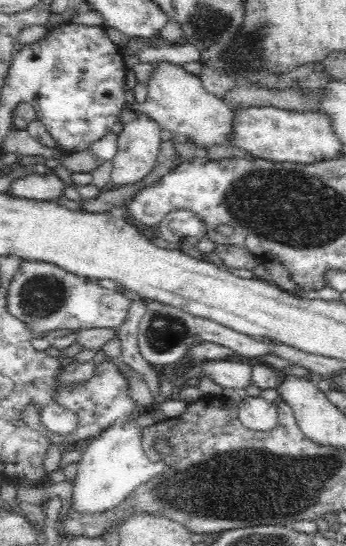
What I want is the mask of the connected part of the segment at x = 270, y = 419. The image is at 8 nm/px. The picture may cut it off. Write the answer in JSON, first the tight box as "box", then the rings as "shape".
{"box":[237,395,278,430],"shape":[[[246,395],[237,402],[239,420],[251,430],[271,430],[278,424],[277,406],[259,396]]]}

